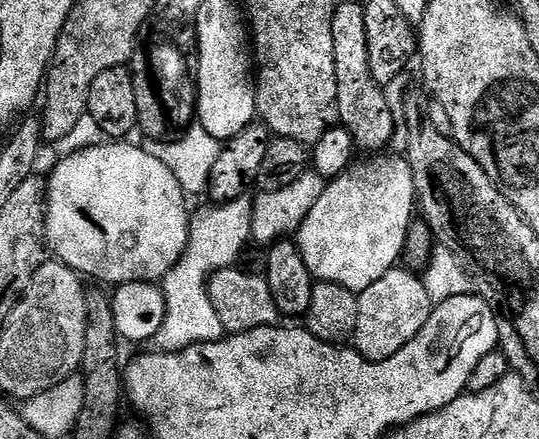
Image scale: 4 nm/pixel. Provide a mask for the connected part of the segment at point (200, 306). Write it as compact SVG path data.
M247 195L229 204L212 204L201 212L193 211L188 221L188 245L182 258L166 273L162 291L166 302L166 318L154 341L157 352L180 352L195 344L223 340L226 333L218 310L210 302L208 281L216 272L233 267L240 251L252 240L252 205Z

